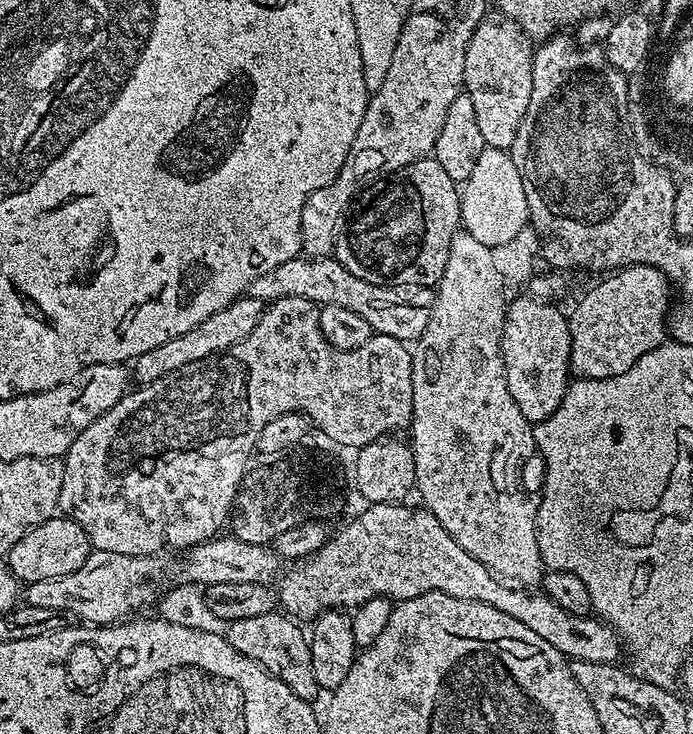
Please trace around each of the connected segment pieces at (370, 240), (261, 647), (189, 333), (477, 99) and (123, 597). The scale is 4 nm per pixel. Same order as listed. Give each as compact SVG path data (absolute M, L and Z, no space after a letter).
M435 158L415 160L410 162L410 166L402 166L396 172L367 185L356 197L346 220L346 228L347 224L348 232L340 230L336 233L334 257L355 277L376 284L413 283L435 289L446 270L450 242L461 227L457 181L442 170Z
M269 614L258 618L238 618L227 625L226 635L230 646L238 654L246 654L258 666L262 666L269 676L278 678L298 694L298 698L309 702L315 701L315 696L321 691L314 678L314 662L310 658L309 637L299 628L293 617L287 614Z
M247 294L239 296L230 306L222 306L222 310L210 314L206 322L198 322L194 330L186 330L186 334L178 334L178 338L170 338L170 342L162 342L162 346L154 346L154 350L146 350L146 354L136 357L130 364L131 379L140 386L158 382L158 378L166 378L166 374L174 374L174 370L182 370L182 366L190 366L190 362L200 362L202 358L226 351L254 330L265 307L265 301L258 298Z
M492 14L485 18L474 30L470 46L466 46L463 91L467 92L470 102L474 102L474 115L485 145L508 150L530 106L534 44L515 24L497 16Z
M92 550L92 551L89 551L88 557L86 558L86 562L82 562L82 566L78 566L78 570L74 570L74 574L66 574L62 578L46 578L42 582L34 582L33 584L27 585L27 587L23 589L22 600L23 600L23 603L29 604L30 606L43 606L44 608L47 608L49 610L66 610L70 614L74 614L77 618L77 621L87 622L89 625L92 625L92 626L111 626L117 623L117 621L119 621L121 618L127 617L129 614L132 614L132 613L127 614L127 612L132 612L135 610L135 608L142 607L143 604L146 603L147 600L151 598L152 596L151 594L152 592L152 563L153 561L151 559L148 559L142 556L131 556L130 554L114 554L113 552L97 552L95 550Z

